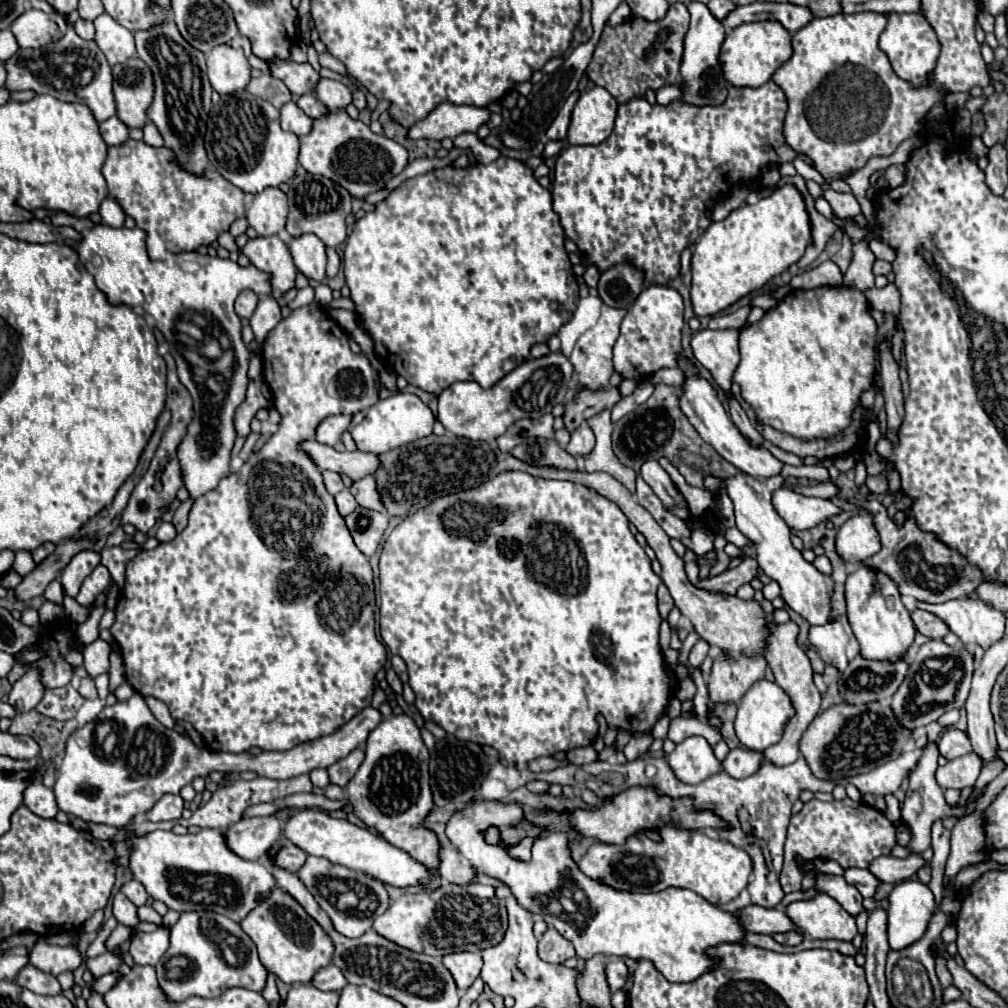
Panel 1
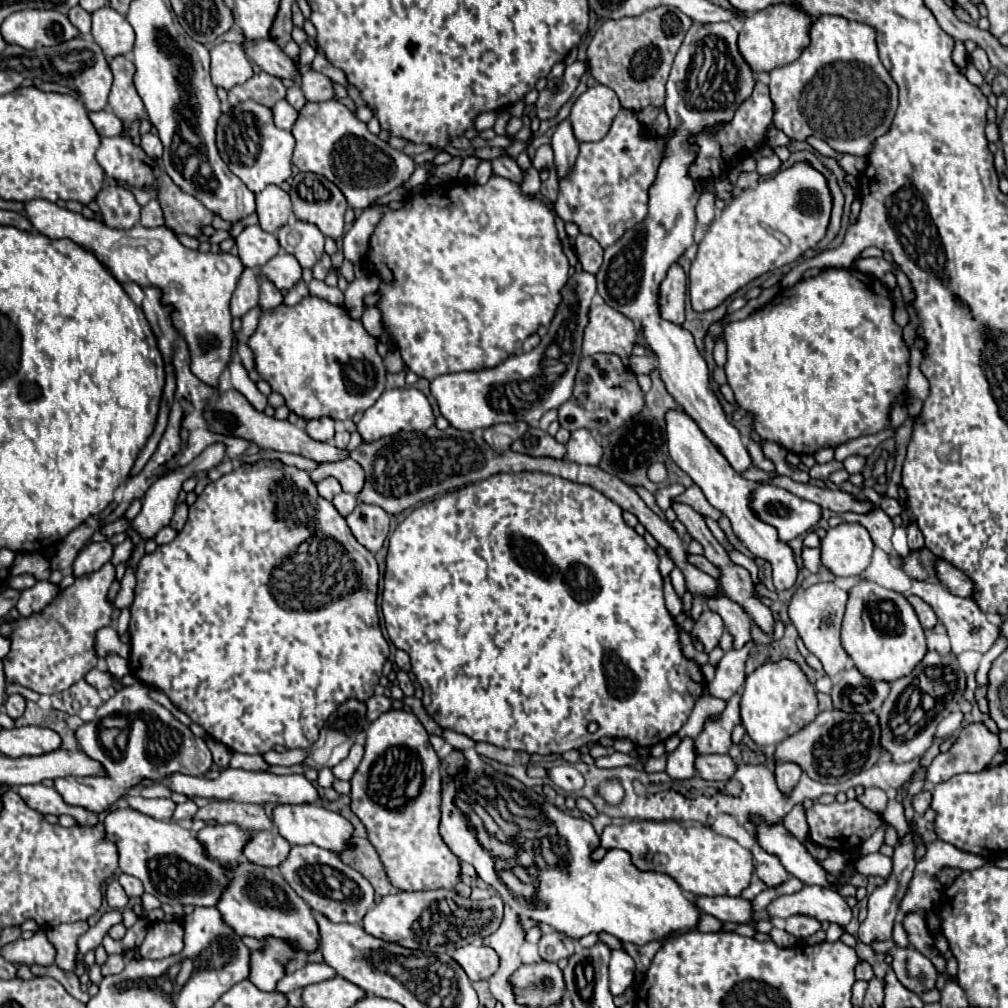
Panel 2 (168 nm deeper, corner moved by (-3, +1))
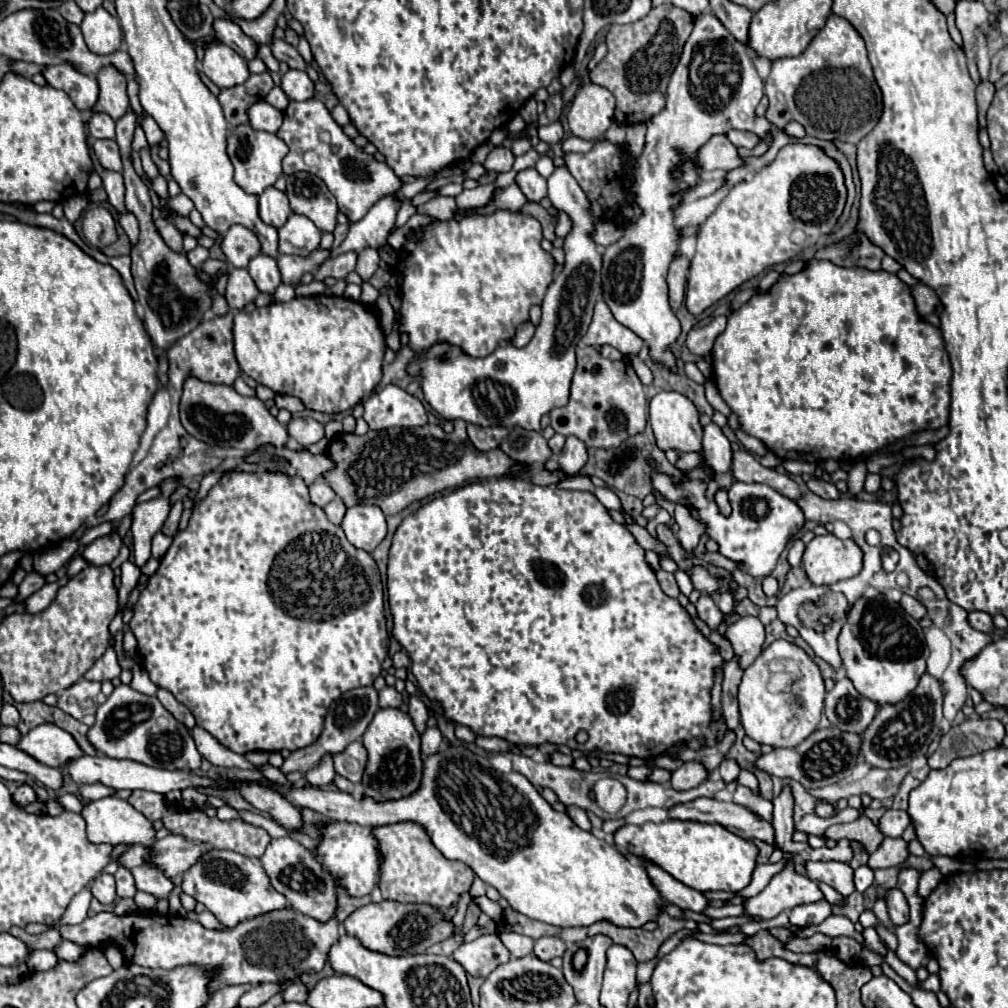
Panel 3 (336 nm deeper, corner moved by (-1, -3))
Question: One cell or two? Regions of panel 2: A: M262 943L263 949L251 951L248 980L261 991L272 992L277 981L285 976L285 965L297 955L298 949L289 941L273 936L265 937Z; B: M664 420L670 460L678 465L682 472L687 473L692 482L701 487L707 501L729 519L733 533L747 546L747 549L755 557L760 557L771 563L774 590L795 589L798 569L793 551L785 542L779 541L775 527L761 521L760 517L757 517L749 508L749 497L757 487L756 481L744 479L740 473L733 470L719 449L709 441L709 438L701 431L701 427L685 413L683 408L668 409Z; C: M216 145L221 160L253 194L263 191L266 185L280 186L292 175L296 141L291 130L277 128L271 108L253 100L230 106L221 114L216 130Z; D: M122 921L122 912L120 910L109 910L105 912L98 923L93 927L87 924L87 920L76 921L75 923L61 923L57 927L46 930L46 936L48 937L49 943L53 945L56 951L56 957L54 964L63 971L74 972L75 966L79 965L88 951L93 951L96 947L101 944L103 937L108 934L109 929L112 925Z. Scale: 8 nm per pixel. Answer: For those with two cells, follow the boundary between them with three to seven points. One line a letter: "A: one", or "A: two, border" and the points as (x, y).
A: one
B: one
C: one
D: two, border (90, 927), (76, 941), (76, 964)

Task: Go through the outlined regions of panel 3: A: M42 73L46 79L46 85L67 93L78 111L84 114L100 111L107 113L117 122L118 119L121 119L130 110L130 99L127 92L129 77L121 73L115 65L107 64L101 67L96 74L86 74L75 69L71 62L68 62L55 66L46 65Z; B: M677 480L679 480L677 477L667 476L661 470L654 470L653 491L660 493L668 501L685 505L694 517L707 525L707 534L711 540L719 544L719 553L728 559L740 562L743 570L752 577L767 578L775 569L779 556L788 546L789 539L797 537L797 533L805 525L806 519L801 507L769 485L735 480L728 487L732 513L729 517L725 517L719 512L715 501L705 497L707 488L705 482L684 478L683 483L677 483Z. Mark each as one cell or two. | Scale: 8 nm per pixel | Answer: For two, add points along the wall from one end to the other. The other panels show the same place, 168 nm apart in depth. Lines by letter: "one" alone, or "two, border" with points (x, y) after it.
A: two, border (96, 74), (98, 99), (92, 111)
B: one

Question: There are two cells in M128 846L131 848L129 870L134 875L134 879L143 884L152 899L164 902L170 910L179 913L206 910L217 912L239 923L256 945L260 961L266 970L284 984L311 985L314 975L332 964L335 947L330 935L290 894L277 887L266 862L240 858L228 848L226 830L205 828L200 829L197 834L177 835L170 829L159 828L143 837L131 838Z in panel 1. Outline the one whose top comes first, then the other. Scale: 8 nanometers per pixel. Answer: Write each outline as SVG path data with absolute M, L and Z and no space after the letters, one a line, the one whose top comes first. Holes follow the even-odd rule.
M159 828L129 840L129 870L155 901L182 913L203 910L217 912L239 923L277 888L266 862L240 858L227 846L226 830L205 828L197 834L177 835Z
M279 887L273 890L270 898L251 910L239 925L256 945L266 970L284 984L311 985L314 975L332 964L335 947L330 935L290 894Z

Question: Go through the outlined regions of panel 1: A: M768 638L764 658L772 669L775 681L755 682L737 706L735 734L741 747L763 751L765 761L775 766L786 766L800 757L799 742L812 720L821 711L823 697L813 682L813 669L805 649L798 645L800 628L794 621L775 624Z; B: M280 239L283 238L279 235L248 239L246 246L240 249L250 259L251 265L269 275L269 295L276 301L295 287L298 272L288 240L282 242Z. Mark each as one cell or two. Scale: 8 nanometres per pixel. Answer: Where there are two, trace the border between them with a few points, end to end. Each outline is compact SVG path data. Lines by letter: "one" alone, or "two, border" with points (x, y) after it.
A: two, border (774, 682), (789, 698), (794, 713), (785, 723), (781, 738), (762, 750)
B: one

